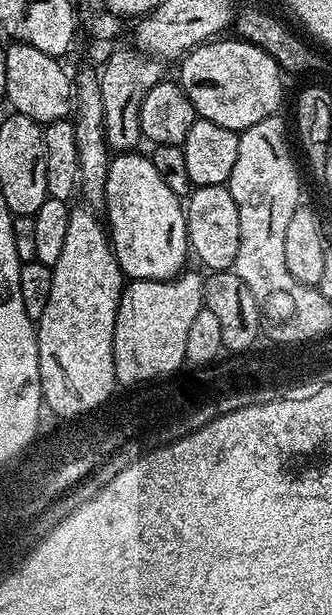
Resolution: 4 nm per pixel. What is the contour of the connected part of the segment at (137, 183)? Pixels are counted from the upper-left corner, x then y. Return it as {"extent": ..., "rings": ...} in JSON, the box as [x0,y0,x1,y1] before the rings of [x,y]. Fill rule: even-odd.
{"extent":[102,151,190,281],"rings":[[[120,151],[109,160],[102,209],[108,212],[106,228],[125,278],[166,281],[185,268],[184,260],[190,257],[185,206],[177,193],[162,183],[151,156]]]}

